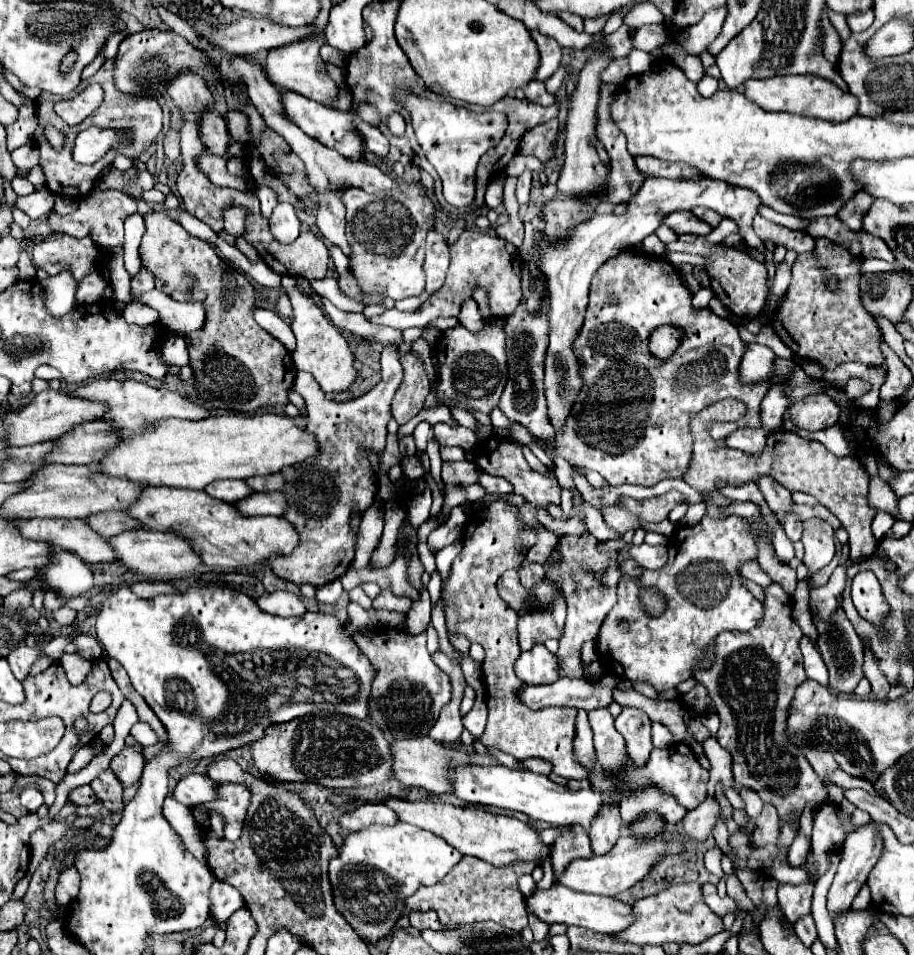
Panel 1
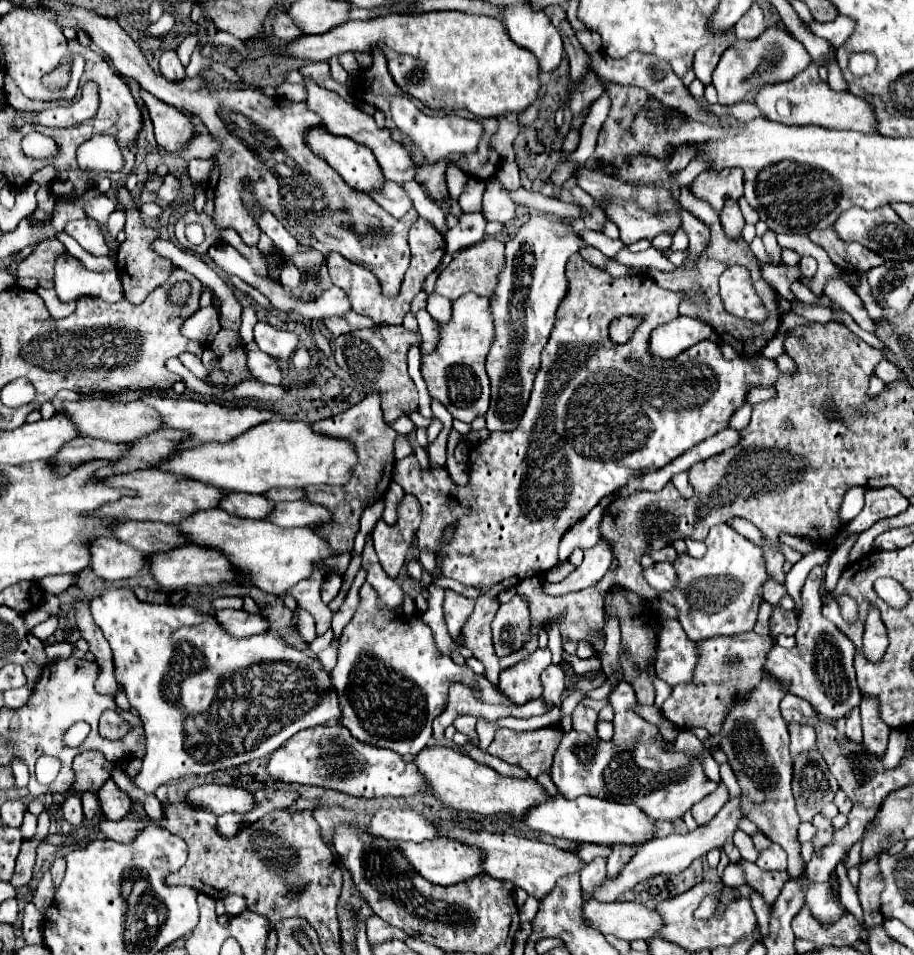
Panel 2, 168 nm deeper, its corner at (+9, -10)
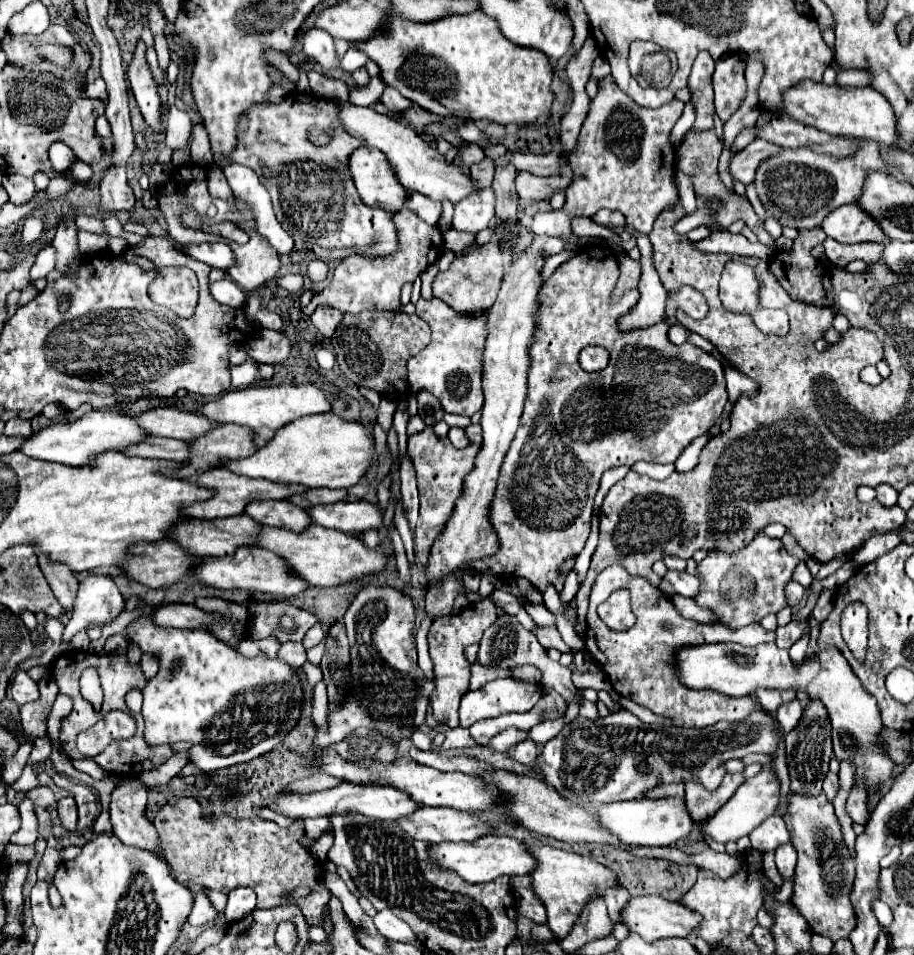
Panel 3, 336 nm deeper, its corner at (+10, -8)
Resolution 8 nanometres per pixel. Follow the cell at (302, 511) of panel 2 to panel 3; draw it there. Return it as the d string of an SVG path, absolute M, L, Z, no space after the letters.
M361 499L355 503L335 503L335 505L315 505L309 509L313 523L329 529L339 529L347 533L365 533L369 529L383 527L383 513L379 505Z

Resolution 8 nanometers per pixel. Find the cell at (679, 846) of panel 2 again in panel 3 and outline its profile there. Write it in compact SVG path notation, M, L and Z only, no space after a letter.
M763 769L755 777L747 779L737 793L729 799L727 805L723 805L705 825L703 831L711 835L719 843L737 841L743 835L749 835L755 827L759 827L767 817L771 817L779 807L779 779L775 779L775 773L771 769Z

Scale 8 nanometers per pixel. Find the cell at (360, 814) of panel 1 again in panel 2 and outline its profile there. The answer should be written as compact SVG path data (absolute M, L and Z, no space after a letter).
M378 809L368 825L372 837L384 837L394 841L414 841L434 839L436 829L426 817L418 815L412 809Z

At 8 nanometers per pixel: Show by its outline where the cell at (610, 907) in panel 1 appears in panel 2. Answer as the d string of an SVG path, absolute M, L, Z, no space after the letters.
M584 901L584 921L602 935L614 935L618 939L652 939L662 925L662 919L654 909L648 909L634 901Z

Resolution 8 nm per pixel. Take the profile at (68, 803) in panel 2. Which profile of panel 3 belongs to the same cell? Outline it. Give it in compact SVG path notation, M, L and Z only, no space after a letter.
M71 795L57 801L57 813L59 813L59 821L61 821L63 829L67 833L73 833L77 829L77 805Z

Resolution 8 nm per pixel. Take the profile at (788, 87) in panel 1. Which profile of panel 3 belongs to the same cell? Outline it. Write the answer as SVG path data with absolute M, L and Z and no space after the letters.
M801 81L783 95L785 111L799 123L811 125L829 135L875 139L877 143L895 145L897 141L897 119L889 101L873 87L827 87L815 81Z

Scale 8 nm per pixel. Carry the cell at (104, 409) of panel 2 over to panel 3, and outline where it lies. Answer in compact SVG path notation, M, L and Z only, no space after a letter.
M175 407L151 409L151 411L141 413L135 419L149 435L173 437L173 439L183 439L183 441L193 441L203 431L211 431L211 427L219 427L217 423L211 423L211 419L203 419L203 415L195 415L189 411L175 409Z

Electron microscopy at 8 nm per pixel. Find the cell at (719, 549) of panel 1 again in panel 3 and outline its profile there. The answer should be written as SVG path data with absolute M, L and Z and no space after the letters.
M763 531L739 553L727 555L723 551L711 551L699 565L703 575L703 591L697 595L697 605L709 607L719 615L719 621L731 629L739 629L751 623L759 623L769 613L779 613L787 607L785 585L791 581L795 567L801 561L787 553L781 539L771 539Z

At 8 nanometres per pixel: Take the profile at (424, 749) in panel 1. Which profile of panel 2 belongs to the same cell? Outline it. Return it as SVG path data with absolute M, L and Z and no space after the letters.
M434 745L422 749L412 763L416 763L418 773L424 777L424 783L442 805L452 807L456 811L494 815L494 813L516 813L518 817L528 811L532 805L546 801L550 795L534 781L534 779L514 779L502 777L488 765L476 763L470 755L464 755L456 749Z

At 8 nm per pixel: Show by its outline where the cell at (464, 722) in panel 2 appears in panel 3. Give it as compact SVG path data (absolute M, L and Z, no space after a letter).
M455 727L455 729L449 729L445 733L445 741L439 749L447 751L447 749L453 749L453 747L473 747L477 745L471 735L469 735L469 729L463 729L463 727Z

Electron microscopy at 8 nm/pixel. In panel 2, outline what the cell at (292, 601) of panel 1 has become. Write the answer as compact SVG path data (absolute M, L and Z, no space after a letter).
M222 609L222 611L216 611L214 617L234 637L258 635L258 633L268 631L270 627L268 617L264 617L262 613L248 613L244 609Z

